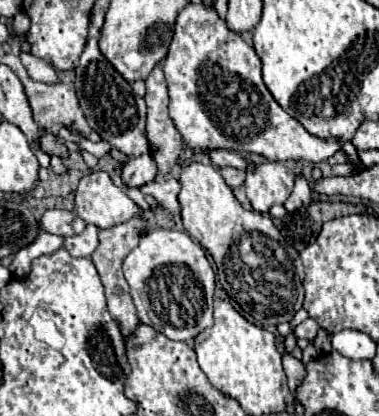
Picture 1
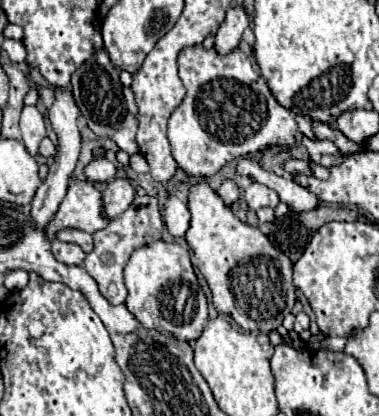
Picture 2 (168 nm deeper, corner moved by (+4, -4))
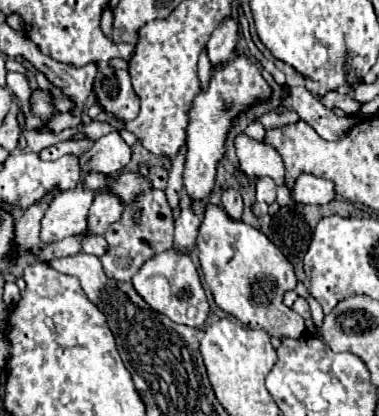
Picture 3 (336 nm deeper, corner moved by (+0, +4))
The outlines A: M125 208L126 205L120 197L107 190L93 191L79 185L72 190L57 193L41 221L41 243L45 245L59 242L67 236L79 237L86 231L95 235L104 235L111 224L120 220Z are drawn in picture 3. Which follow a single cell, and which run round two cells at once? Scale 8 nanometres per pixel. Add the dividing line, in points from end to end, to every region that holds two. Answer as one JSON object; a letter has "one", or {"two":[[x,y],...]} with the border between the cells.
{"A":{"two":[[95,191],[88,210],[87,230]]}}

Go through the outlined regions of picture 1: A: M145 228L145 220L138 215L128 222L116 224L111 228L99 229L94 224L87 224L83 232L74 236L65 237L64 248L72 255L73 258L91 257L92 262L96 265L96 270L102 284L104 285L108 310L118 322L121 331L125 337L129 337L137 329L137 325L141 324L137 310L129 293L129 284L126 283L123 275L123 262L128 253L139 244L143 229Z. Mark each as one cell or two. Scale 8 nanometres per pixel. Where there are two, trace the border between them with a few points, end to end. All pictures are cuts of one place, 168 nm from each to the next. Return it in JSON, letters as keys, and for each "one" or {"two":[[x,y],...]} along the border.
{"A":{"two":[[99,229],[98,242],[91,257]]}}

